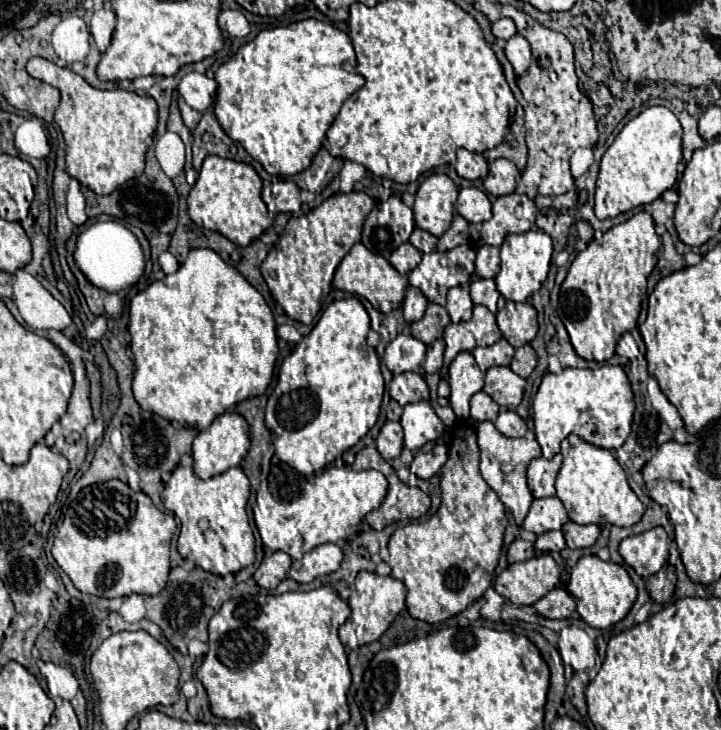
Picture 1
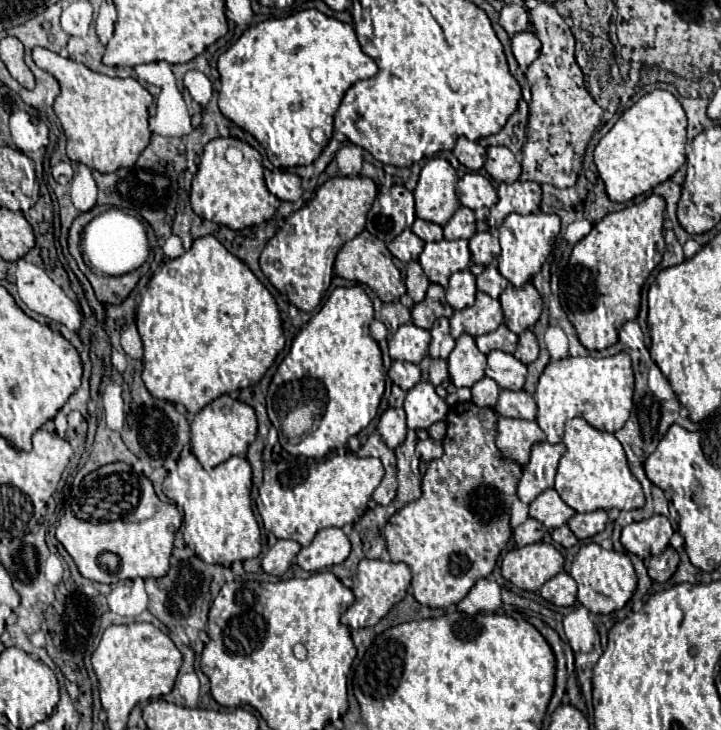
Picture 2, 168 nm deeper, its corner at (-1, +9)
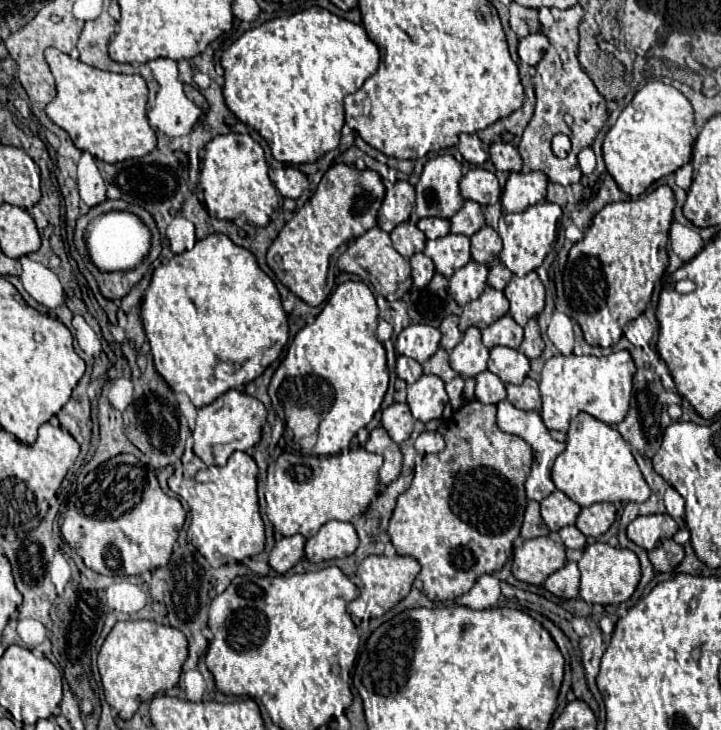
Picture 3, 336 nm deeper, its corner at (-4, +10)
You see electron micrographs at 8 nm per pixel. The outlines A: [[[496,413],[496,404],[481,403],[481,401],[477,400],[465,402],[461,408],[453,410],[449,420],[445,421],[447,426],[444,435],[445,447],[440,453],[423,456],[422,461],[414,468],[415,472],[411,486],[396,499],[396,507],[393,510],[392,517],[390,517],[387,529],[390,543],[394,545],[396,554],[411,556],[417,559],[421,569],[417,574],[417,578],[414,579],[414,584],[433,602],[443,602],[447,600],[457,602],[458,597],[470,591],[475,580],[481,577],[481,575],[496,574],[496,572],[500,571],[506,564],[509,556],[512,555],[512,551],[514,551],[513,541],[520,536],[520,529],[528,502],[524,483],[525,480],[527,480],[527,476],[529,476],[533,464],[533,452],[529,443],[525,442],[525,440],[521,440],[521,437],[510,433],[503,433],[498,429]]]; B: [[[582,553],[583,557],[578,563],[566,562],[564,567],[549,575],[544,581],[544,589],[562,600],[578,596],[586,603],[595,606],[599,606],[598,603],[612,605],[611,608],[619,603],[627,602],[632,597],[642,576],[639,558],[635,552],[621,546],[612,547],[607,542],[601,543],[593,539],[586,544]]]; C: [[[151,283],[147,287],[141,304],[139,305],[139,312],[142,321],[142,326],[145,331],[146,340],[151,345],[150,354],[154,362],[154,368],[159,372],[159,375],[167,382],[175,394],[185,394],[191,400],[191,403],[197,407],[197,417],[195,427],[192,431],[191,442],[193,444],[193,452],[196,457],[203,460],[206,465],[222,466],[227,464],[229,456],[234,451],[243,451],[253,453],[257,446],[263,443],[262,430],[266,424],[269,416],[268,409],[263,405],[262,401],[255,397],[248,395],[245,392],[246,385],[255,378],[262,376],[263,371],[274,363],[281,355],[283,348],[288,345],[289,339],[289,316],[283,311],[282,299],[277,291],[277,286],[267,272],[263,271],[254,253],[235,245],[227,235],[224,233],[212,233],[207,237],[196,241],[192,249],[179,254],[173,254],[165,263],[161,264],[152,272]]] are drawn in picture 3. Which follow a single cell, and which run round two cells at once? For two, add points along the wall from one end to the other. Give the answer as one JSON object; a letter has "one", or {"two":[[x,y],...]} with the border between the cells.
{"A":"one","B":{"two":[[578,563],[579,579],[578,595]]},"C":{"two":[[244,391],[230,388],[209,404],[198,408]]}}

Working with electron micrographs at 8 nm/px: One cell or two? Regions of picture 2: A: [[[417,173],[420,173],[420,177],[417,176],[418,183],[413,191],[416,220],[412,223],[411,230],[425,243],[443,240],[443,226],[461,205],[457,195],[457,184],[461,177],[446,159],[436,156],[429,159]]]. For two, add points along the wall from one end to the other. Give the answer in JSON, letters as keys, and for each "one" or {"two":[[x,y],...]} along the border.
{"A":{"two":[[416,217],[432,221],[442,227]]}}

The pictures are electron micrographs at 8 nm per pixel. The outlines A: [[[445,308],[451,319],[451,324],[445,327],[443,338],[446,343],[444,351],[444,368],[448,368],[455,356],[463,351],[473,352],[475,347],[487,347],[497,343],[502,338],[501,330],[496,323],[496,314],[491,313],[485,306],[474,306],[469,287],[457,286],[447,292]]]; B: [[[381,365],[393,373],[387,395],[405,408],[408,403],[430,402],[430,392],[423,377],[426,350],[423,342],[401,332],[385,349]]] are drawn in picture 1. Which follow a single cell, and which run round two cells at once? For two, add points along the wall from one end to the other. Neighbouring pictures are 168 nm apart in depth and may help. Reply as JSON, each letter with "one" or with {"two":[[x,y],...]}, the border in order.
{"A":{"two":[[474,306],[469,318],[452,323]]},"B":{"two":[[422,372],[405,371],[393,374]]}}

